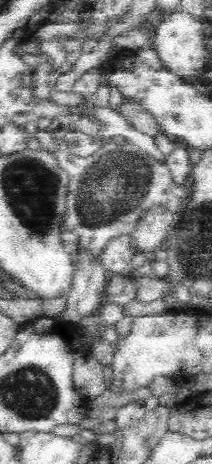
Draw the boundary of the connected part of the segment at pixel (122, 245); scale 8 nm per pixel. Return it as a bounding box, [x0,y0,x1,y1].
[100,236,137,277]

